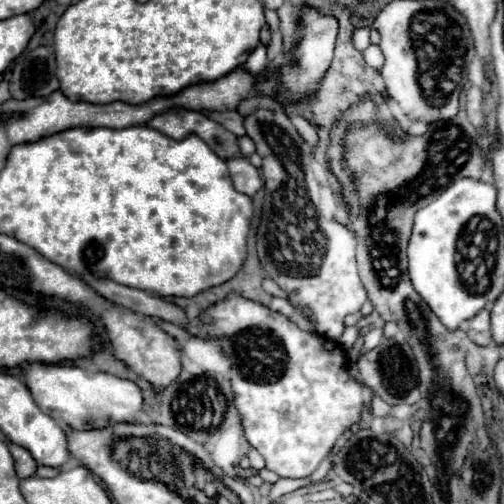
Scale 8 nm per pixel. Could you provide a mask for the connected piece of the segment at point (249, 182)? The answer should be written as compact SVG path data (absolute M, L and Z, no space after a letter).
M233 159L233 163L227 163L229 165L229 173L231 173L231 179L233 179L233 185L239 193L243 195L249 195L253 197L261 187L261 175L259 171L249 163L249 159Z

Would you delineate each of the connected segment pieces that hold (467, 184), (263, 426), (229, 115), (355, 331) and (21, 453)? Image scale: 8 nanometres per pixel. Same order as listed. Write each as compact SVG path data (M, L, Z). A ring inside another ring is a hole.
M459 179L451 183L433 203L421 209L415 215L413 233L409 239L407 255L409 255L409 277L413 281L415 291L429 303L433 313L445 323L449 329L457 329L463 321L471 319L481 307L487 307L501 291L501 287L491 287L493 281L463 281L459 279L461 269L453 263L453 255L457 253L457 241L465 225L473 215L485 215L497 223L497 229L503 229L503 219L497 209L497 189L493 183L483 183L479 179ZM463 283L463 287L461 287ZM489 287L489 291L487 291ZM473 293L481 295L473 295Z
M81 275L85 283L89 283L97 293L105 295L111 303L117 303L125 309L131 309L139 315L157 317L169 321L173 325L183 327L187 333L195 337L215 337L219 341L221 351L231 361L231 389L235 397L235 407L241 417L241 425L245 431L247 441L255 447L269 471L275 471L279 477L307 477L311 475L319 463L331 453L335 441L343 437L347 429L361 423L361 415L365 409L371 411L373 391L363 383L355 381L347 371L347 355L343 347L331 339L325 339L317 333L303 331L283 313L271 311L265 305L255 305L255 301L245 299L243 295L231 291L223 301L211 305L209 309L201 311L197 317L187 317L185 309L177 303L169 303L157 295L151 295L141 289L119 285L111 279L99 279L93 275Z
M205 111L213 121L217 121L217 123L221 123L225 129L229 129L231 133L235 133L235 135L245 135L245 117L241 115L241 113L237 113L237 111L221 111L221 113L217 113L217 111Z
M353 325L353 327L347 327L345 329L345 333L343 333L343 337L339 339L339 343L345 347L345 349L351 349L353 345L355 345L355 341L357 341L357 337L359 337L359 327L357 325Z
M9 445L9 451L15 459L15 469L17 469L17 475L19 479L27 479L27 477L33 477L35 471L37 471L37 461L29 455L27 449L23 447L17 447L17 445Z

